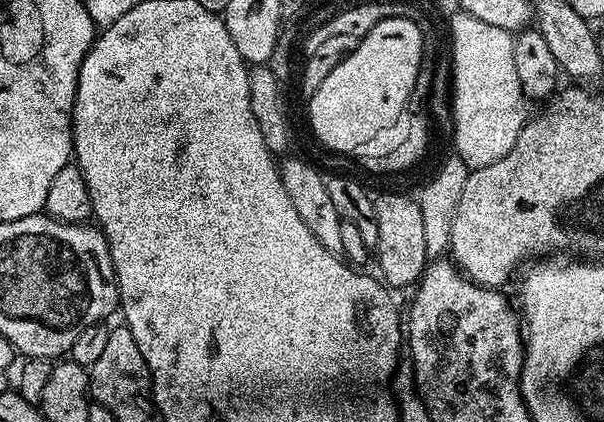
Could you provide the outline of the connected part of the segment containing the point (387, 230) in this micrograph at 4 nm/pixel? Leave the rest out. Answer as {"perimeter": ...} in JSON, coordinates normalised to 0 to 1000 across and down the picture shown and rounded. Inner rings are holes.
{"perimeter":[[[632,460],[619,469],[619,500],[626,552],[623,621],[626,611],[627,645],[624,647],[631,666],[646,682],[684,680],[709,628],[702,578],[702,528],[694,481],[672,460]]]}

